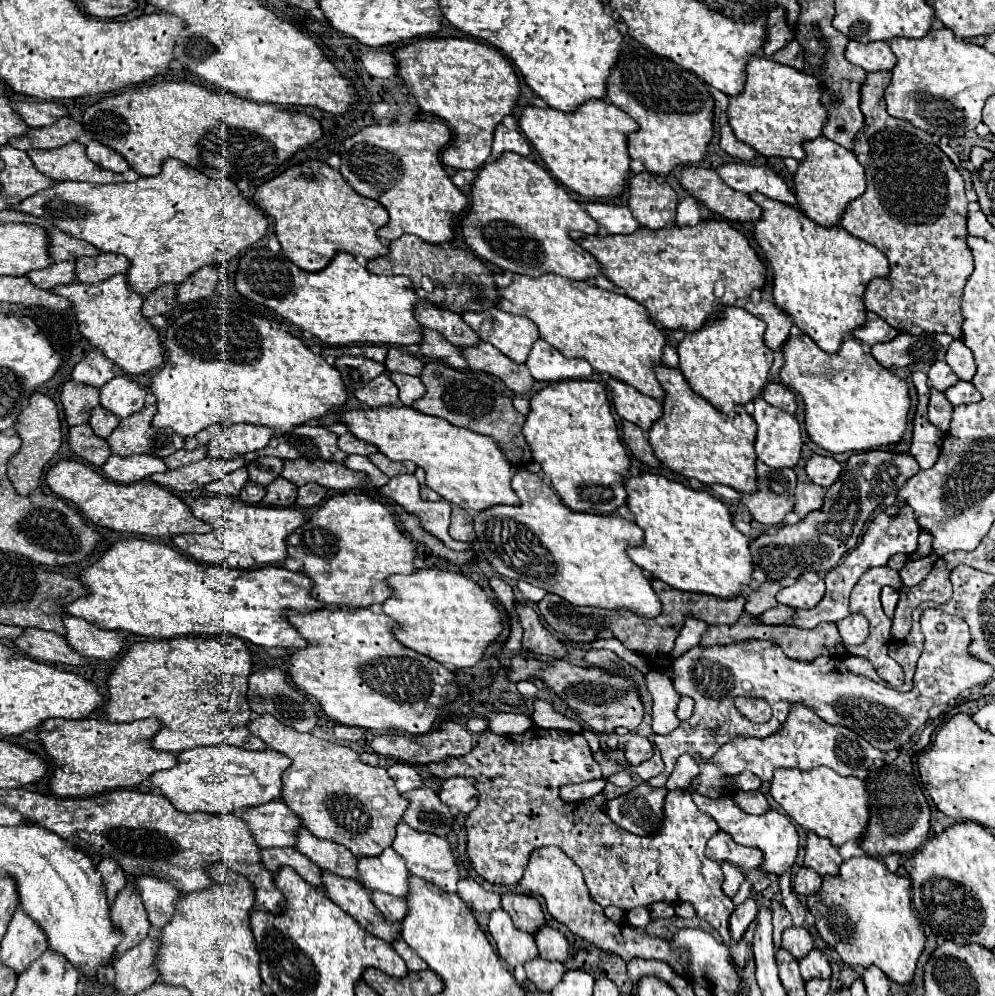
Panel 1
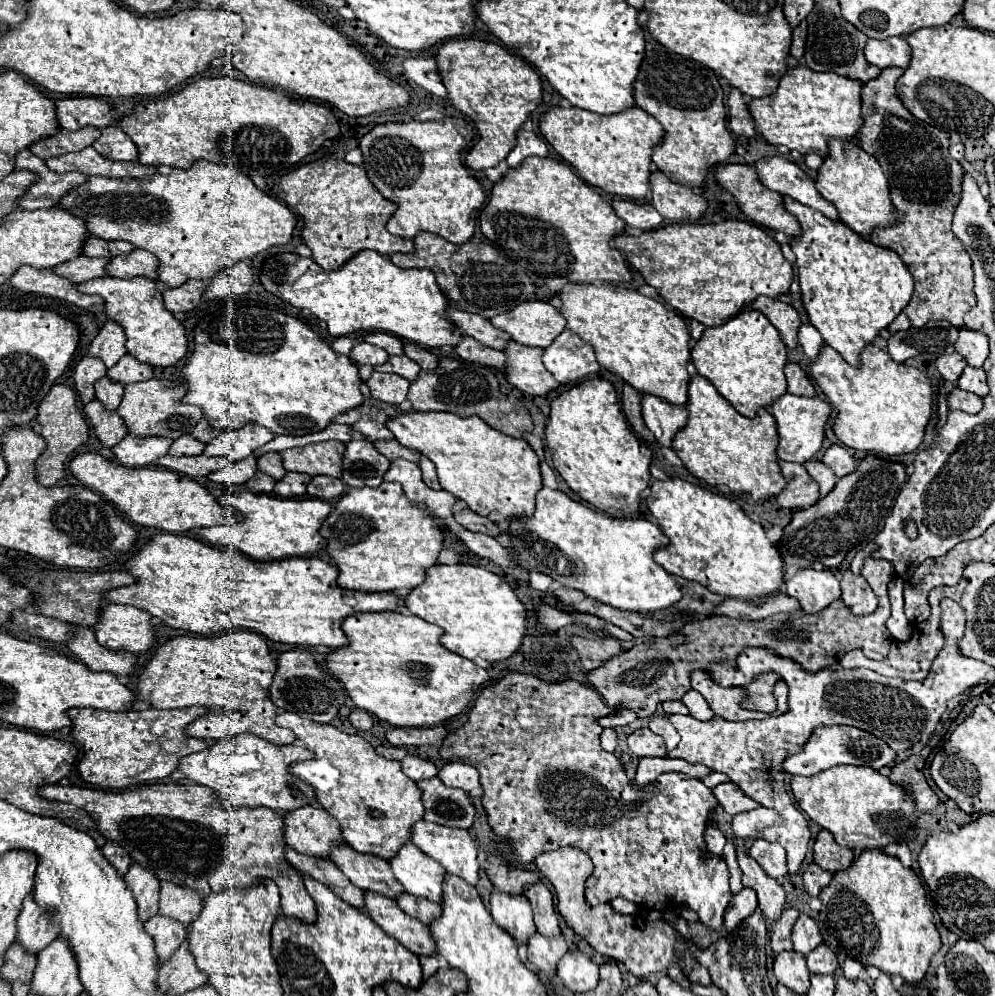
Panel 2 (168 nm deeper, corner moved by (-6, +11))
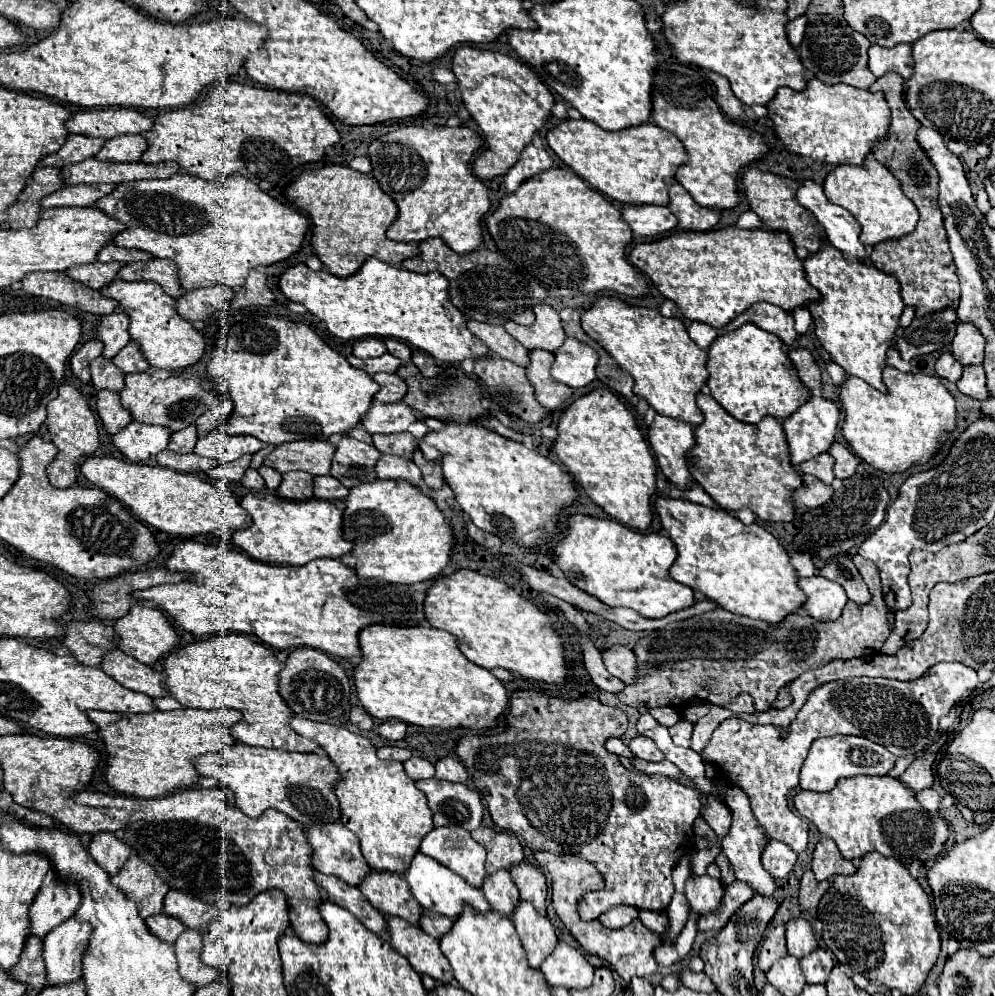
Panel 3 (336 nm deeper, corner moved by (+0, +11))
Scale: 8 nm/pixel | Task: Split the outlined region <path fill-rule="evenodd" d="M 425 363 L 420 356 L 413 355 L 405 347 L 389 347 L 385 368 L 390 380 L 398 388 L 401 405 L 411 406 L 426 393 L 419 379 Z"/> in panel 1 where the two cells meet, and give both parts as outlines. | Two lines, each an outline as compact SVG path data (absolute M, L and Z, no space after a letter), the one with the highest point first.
M389 347L385 368L387 372L399 372L420 377L425 363L420 356L413 355L405 347Z
M387 372L387 374L398 388L401 405L411 406L426 393L424 384L417 376L399 372Z

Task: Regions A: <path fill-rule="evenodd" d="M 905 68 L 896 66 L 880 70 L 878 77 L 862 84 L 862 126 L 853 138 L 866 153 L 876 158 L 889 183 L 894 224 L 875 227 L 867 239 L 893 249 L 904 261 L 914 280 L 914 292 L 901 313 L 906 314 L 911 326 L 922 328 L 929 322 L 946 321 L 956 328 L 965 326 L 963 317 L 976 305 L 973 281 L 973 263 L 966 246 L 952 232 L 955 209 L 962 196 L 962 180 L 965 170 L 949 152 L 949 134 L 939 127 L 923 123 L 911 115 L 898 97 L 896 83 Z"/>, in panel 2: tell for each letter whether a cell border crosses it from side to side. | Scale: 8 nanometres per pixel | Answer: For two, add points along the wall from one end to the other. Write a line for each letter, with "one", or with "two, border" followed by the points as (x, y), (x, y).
A: one

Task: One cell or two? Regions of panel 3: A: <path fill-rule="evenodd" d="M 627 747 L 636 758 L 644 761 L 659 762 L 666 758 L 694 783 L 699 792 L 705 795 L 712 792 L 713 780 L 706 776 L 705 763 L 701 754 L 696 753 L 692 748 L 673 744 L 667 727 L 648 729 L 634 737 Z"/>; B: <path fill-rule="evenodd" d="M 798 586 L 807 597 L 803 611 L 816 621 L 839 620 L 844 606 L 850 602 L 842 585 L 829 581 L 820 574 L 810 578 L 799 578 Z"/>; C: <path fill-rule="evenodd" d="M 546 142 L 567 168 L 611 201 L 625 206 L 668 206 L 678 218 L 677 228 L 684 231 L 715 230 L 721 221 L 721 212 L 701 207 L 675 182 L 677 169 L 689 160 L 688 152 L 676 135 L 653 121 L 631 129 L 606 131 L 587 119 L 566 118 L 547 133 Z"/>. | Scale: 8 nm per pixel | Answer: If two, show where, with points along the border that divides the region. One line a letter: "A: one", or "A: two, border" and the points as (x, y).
A: two, border (643, 735), (649, 737), (655, 743), (664, 757)
B: one
C: two, border (674, 182), (668, 186), (669, 202), (667, 205)

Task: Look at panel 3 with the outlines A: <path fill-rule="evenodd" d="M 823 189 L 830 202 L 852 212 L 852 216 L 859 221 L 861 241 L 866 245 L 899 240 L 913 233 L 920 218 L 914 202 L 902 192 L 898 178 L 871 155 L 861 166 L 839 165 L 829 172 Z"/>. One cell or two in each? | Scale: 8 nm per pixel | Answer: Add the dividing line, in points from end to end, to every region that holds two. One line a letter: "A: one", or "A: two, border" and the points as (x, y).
A: one

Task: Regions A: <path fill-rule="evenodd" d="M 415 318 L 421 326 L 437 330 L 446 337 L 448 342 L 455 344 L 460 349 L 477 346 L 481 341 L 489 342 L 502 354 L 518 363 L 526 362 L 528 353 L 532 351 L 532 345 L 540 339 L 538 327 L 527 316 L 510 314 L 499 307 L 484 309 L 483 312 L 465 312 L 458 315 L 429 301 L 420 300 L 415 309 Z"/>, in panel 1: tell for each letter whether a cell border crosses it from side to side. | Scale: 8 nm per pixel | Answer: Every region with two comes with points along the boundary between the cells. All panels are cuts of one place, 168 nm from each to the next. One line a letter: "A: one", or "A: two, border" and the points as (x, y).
A: two, border (461, 315), (461, 319), (481, 340)

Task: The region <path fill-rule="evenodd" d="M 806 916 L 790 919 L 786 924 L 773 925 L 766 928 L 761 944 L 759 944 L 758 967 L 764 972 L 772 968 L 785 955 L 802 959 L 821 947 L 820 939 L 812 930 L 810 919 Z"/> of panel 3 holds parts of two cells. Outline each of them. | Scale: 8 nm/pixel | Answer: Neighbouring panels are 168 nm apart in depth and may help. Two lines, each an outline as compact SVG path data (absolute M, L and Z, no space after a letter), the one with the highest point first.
M800 916L790 919L785 924L787 952L799 960L821 947L821 941L815 936L810 919L806 921L806 918L806 916Z
M785 924L773 925L766 928L761 944L759 944L758 967L764 972L772 968L787 952Z

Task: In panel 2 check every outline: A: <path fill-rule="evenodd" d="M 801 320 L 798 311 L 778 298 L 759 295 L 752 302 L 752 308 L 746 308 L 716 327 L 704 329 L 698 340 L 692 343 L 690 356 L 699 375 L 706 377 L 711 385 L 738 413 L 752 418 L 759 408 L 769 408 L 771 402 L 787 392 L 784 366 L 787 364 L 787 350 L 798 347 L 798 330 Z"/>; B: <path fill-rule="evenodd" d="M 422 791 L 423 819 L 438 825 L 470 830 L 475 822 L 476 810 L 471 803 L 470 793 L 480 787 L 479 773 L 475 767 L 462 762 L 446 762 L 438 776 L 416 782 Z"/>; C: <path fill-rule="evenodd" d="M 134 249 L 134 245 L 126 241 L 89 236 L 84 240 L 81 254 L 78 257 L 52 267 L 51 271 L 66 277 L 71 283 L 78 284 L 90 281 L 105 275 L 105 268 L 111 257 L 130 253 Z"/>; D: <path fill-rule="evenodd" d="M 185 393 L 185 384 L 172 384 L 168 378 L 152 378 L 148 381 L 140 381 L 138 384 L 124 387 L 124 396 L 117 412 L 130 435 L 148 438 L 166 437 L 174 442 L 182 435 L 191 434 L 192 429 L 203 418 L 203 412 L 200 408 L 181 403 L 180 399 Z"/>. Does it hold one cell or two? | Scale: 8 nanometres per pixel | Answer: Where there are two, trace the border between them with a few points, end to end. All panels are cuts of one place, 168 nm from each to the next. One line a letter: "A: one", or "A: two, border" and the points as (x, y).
A: two, border (752, 308), (756, 308), (765, 316), (777, 331), (779, 338), (787, 349)
B: two, border (436, 776), (447, 786), (459, 788), (467, 794)
C: two, border (81, 254), (105, 256), (108, 259)
D: one

